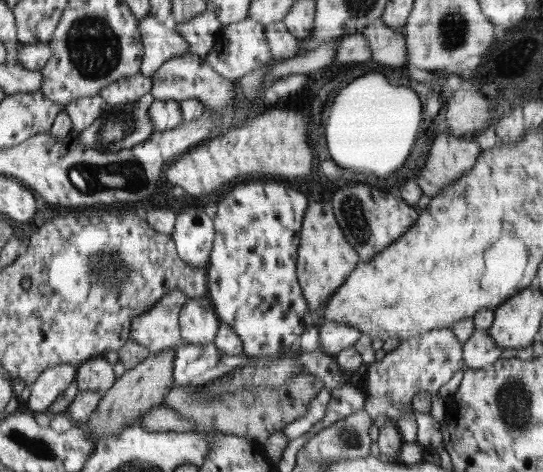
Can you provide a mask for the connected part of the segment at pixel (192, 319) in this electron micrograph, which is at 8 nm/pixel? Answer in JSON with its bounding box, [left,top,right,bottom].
[179,296,222,345]

